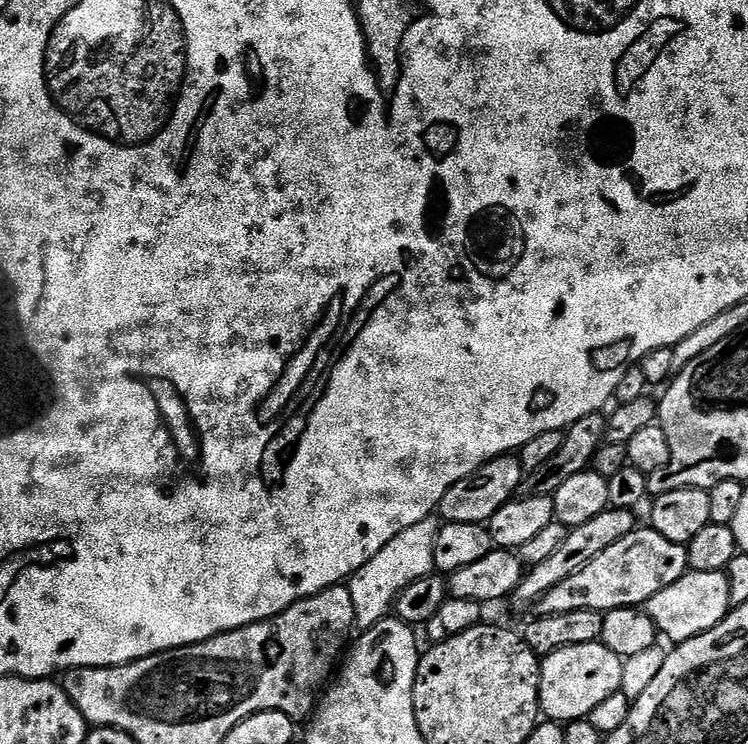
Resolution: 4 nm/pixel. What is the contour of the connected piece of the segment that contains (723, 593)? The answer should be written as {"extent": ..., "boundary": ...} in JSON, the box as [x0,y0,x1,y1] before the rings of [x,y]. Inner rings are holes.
{"extent":[646,571,732,645],"boundary":[[[727,571],[723,572],[685,572],[684,577],[666,590],[658,590],[654,598],[650,598],[646,605],[648,616],[654,622],[657,633],[673,645],[686,642],[722,622],[728,615],[732,603],[730,602],[730,582]]]}

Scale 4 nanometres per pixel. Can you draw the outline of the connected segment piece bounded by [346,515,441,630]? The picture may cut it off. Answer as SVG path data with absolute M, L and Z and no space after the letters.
M430 515L422 522L414 522L398 538L390 538L370 562L366 562L356 572L352 573L346 586L350 590L350 598L354 598L355 627L367 630L385 619L393 611L396 597L410 582L418 582L418 578L433 575L436 563L434 562L434 542L438 538L441 521L435 515Z

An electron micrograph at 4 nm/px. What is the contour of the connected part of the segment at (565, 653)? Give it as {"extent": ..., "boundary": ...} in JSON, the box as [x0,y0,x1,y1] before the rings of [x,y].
{"extent":[540,644,624,721],"boundary":[[[605,644],[566,646],[540,661],[540,711],[549,721],[586,720],[605,698],[622,686],[624,660]]]}

